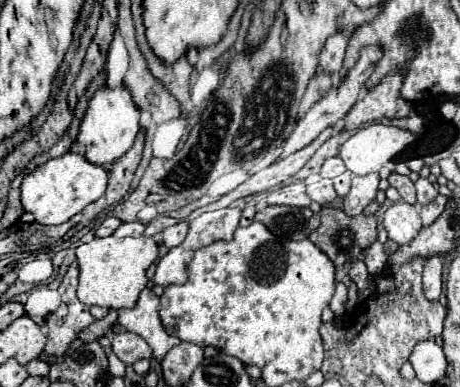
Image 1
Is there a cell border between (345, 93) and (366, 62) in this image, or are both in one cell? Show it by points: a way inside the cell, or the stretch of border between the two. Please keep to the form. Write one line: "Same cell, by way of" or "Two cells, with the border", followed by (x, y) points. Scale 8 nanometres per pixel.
Same cell, by way of (354, 77)

